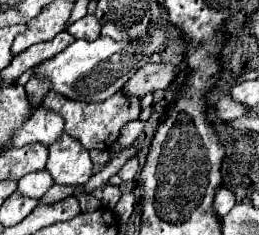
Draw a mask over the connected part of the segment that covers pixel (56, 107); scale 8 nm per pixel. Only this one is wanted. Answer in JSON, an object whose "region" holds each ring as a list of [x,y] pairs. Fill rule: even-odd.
{"region":[[[49,91],[41,105],[53,109],[59,115],[63,115],[65,131],[69,135],[73,135],[87,151],[91,151],[91,149],[109,149],[117,141],[121,127],[127,125],[129,121],[139,119],[139,113],[141,113],[141,97],[129,95],[125,91],[117,91],[115,95],[111,95],[109,99],[99,101],[99,103],[81,103],[81,101],[67,99],[67,97],[63,97],[55,91]]]}

